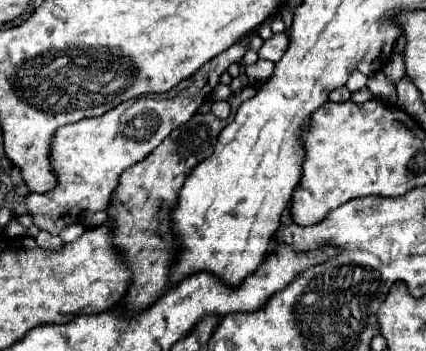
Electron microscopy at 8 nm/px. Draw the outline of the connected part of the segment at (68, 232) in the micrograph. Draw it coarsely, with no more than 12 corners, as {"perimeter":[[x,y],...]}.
{"perimeter":[[80,222],[62,228],[60,238],[64,242],[80,238],[84,228]]}

